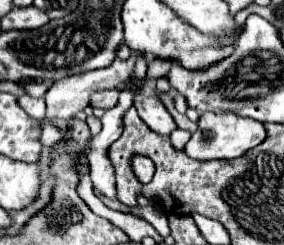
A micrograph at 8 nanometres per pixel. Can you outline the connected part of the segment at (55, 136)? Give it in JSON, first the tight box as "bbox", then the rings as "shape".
{"bbox":[40,122,62,148],"shape":[[[40,122],[40,124],[42,124],[42,142],[46,148],[52,148],[54,144],[58,144],[62,140],[62,134],[56,132],[52,124],[48,124],[48,122]]]}

